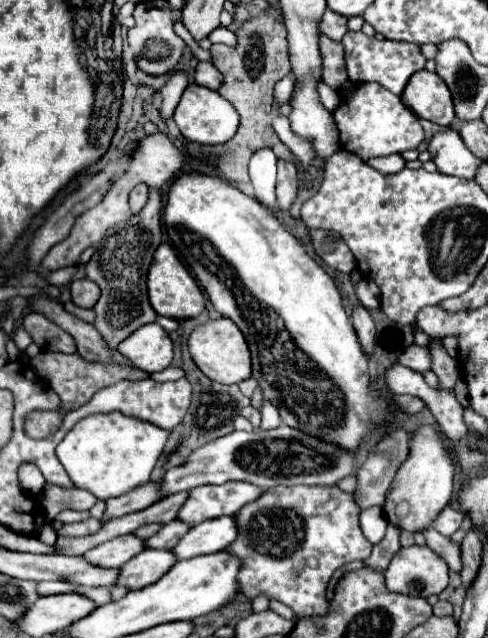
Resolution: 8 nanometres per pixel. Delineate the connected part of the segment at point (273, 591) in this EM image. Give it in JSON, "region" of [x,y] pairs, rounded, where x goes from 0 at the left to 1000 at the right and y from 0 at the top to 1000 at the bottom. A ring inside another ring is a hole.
{"region":[[[574,762],[545,768],[529,784],[496,793],[480,809],[488,840],[463,856],[463,865],[492,878],[488,922],[508,937],[541,931],[549,940],[574,940],[594,950],[611,966],[664,966],[672,959],[668,925],[680,900],[709,881],[750,878],[762,865],[762,853],[738,828],[738,793],[725,774],[672,762]]]}

